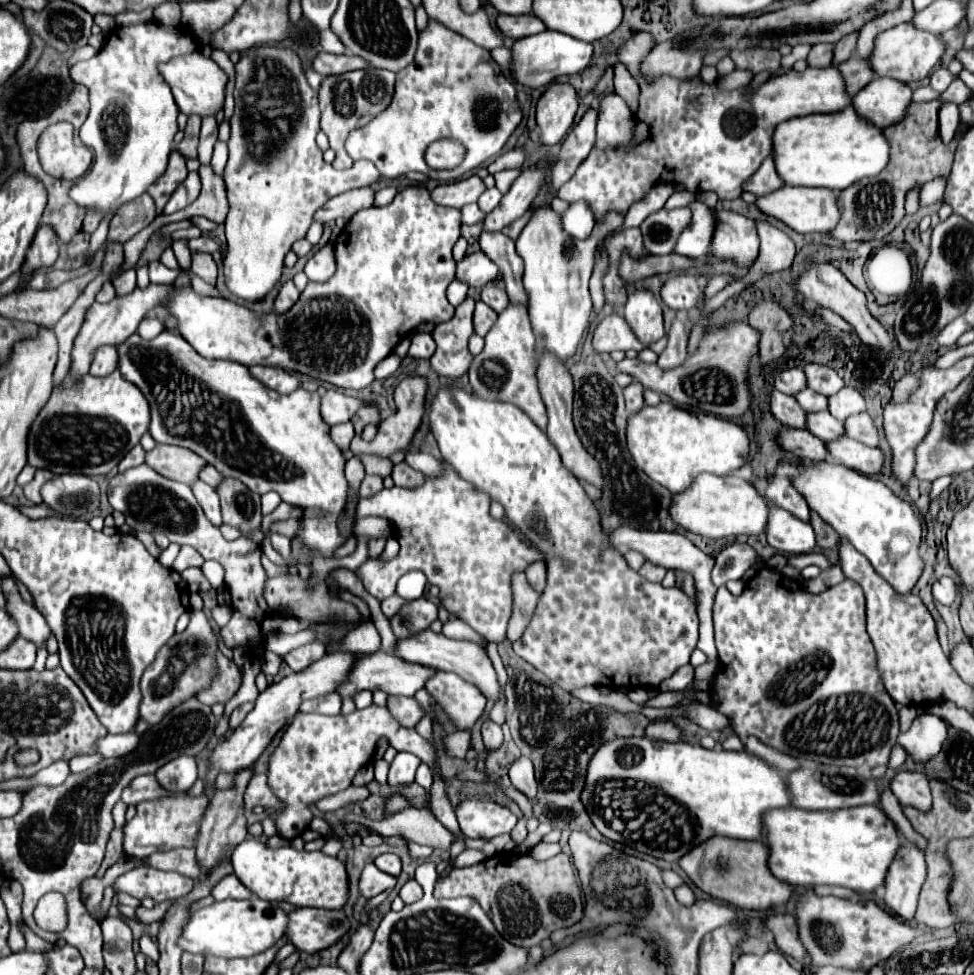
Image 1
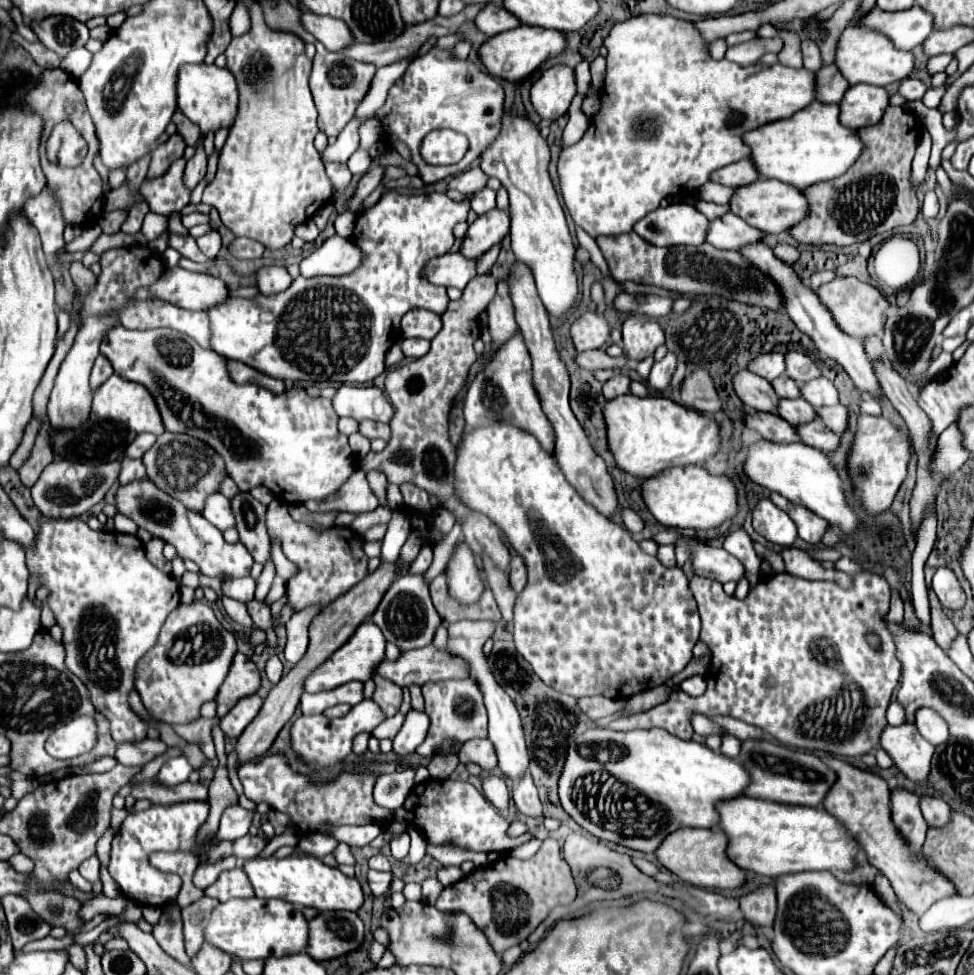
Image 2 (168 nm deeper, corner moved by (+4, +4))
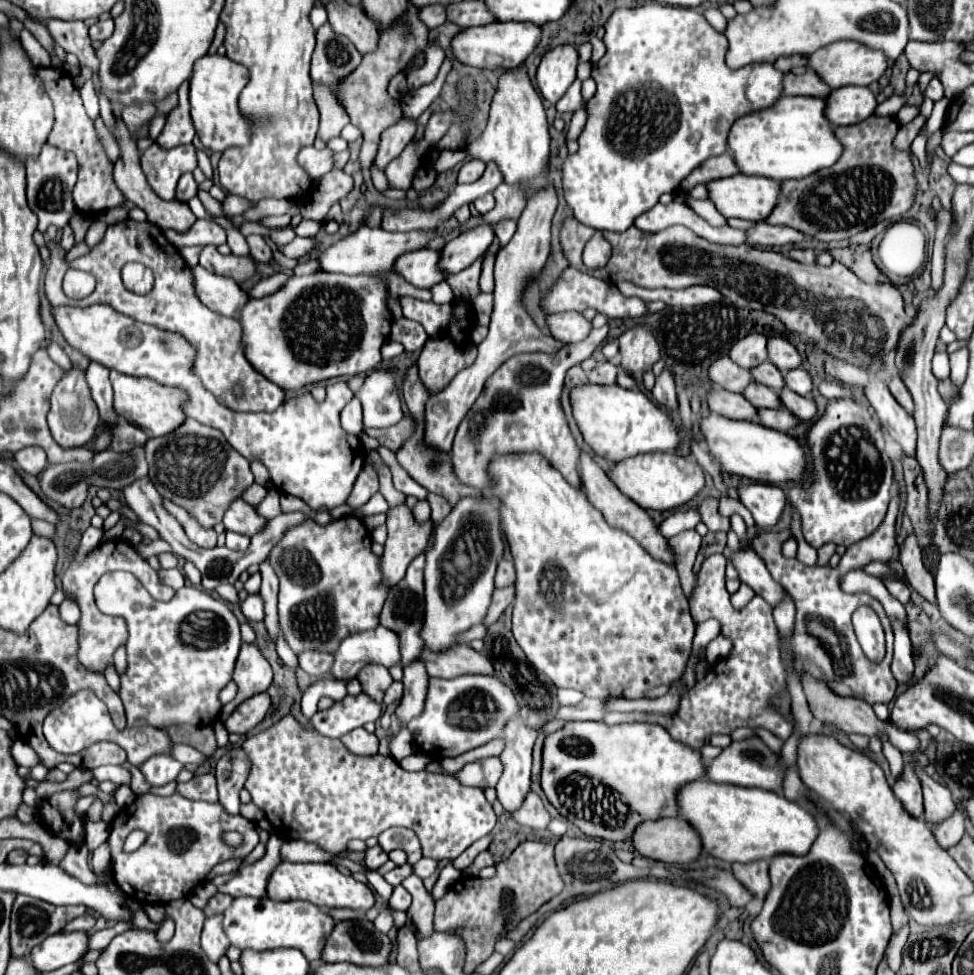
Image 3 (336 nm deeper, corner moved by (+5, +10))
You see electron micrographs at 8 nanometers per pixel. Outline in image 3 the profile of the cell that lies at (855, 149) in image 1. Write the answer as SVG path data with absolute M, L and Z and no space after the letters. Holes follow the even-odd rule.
M780 97L780 101L764 111L756 111L750 115L744 115L738 119L728 135L728 147L734 153L734 161L738 163L740 171L744 175L762 175L776 181L788 181L788 179L802 179L810 173L816 173L818 169L834 165L838 157L842 155L842 143L834 137L834 127L826 119L826 101L818 97Z

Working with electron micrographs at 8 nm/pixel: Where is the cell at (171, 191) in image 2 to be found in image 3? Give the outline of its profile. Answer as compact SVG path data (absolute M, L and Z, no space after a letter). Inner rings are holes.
M154 143L142 153L142 169L148 185L162 199L174 199L180 175L194 171L196 165L194 145L180 145L164 151Z

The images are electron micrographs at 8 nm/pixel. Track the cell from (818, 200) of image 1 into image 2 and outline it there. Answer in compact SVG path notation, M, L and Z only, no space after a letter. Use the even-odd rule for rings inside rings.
M759 179L751 185L735 187L729 207L735 215L739 215L751 227L757 227L767 233L787 231L795 223L799 223L799 219L803 219L807 215L807 199L803 199L803 193L791 185L775 181L775 179Z

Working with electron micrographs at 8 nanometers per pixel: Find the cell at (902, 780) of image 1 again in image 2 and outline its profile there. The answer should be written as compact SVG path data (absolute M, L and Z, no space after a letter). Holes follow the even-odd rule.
M923 797L921 811L929 827L945 827L951 821L951 807L937 797Z

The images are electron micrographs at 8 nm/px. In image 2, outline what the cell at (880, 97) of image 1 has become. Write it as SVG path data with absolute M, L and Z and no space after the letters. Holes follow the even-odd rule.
M853 85L839 103L839 121L849 129L859 129L879 123L883 111L889 107L889 95L883 87Z

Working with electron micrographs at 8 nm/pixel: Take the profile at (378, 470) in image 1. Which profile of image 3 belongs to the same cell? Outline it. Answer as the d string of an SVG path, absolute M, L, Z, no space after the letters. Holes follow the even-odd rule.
M406 505L390 507L386 515L388 539L380 557L380 571L382 583L394 587L404 577L410 561L424 551L432 531L432 521L418 523Z

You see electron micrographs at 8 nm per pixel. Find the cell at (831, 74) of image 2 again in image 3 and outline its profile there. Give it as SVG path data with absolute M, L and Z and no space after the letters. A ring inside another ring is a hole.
M806 69L802 75L792 75L788 73L784 79L784 91L786 95L812 95L812 97L822 97L826 99L830 95L830 87L816 75L814 69Z

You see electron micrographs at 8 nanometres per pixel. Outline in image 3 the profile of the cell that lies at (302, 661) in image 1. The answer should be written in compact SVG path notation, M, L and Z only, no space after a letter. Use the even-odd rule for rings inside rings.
M302 651L302 653L298 653L300 667L314 677L324 677L328 673L332 661L334 661L334 657L330 653L324 653L324 651Z

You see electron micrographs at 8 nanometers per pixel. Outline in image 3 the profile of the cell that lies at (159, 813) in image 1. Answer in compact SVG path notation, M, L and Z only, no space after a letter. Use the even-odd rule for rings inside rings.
M138 795L134 799L132 805L124 807L118 811L116 819L112 821L112 829L110 829L110 837L108 837L108 845L110 845L110 853L112 853L112 875L114 881L120 885L120 889L124 891L124 895L128 899L136 899L142 903L168 903L174 899L182 899L188 897L190 891L200 885L206 875L212 871L212 867L220 861L226 861L230 857L246 857L250 855L250 851L258 845L258 829L252 821L244 819L242 815L228 815L220 803L204 803L204 801L190 801L182 795L170 795L170 797L156 797L156 795ZM132 831L144 831L148 833L144 845L140 849L136 849L134 853L126 853L124 851L124 841ZM226 831L238 831L244 839L242 845L238 847L230 847L224 843L222 835Z

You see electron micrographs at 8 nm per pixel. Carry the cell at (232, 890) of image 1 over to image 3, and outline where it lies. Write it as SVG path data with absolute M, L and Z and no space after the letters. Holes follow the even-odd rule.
M270 835L268 839L268 847L262 859L250 863L250 865L242 865L236 875L218 887L220 893L228 893L232 897L238 895L250 895L250 897L264 897L266 895L266 881L270 877L270 873L274 871L274 867L278 865L280 859L280 847L282 847L282 839L278 835Z

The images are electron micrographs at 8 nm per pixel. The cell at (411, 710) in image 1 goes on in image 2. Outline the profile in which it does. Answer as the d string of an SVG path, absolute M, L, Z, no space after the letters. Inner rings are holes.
M375 675L373 681L375 681L373 701L381 707L385 717L393 717L397 713L397 709L399 709L399 703L401 703L401 687L395 685L389 679L379 677L379 675Z

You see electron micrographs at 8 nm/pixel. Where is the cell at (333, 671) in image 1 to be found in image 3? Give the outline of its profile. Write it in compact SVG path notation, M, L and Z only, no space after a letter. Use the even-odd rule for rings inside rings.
M376 627L348 635L334 651L334 665L330 667L330 675L348 681L356 677L362 667L372 663L384 667L400 663L398 637L394 631Z

